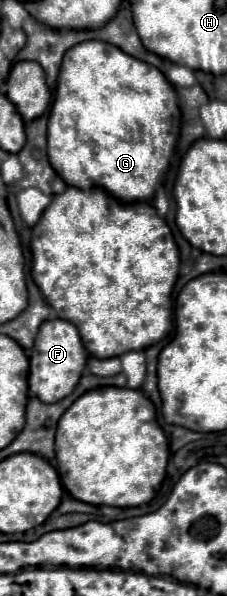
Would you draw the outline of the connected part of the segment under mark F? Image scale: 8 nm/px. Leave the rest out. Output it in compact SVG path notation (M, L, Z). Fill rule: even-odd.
M65 319L45 321L39 329L39 335L31 353L31 369L29 369L29 391L39 397L43 403L55 403L69 393L73 393L79 377L83 373L87 361L87 351L81 343L77 327Z

